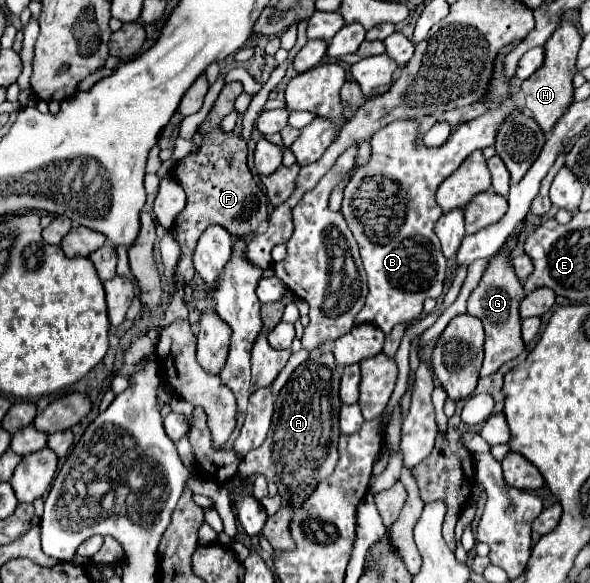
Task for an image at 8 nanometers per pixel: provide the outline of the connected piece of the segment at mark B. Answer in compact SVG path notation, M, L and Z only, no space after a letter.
M505 99L497 107L489 109L481 117L463 123L459 129L455 129L449 139L441 147L425 147L425 145L415 145L417 141L417 131L419 131L419 121L417 119L403 119L403 121L393 121L391 125L379 129L371 137L371 157L369 163L359 167L351 181L345 187L345 199L343 199L343 217L359 245L361 251L361 261L367 271L367 285L369 285L369 295L363 305L363 309L355 315L355 325L357 323L373 323L383 329L383 333L391 333L393 325L403 323L403 321L415 321L421 311L423 311L423 301L427 297L437 299L443 293L443 281L445 281L445 271L447 271L447 259L443 257L439 249L439 239L433 231L437 219L443 215L441 207L435 201L437 187L463 163L467 155L471 155L475 149L485 149L495 143L499 125L503 121L511 121L513 113L519 109L519 103L515 99Z

